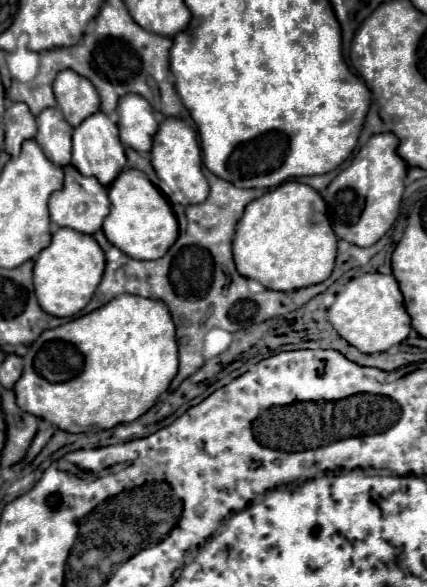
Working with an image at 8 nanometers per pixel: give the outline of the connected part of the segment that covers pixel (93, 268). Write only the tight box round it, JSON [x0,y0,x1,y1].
[34,228,104,318]

